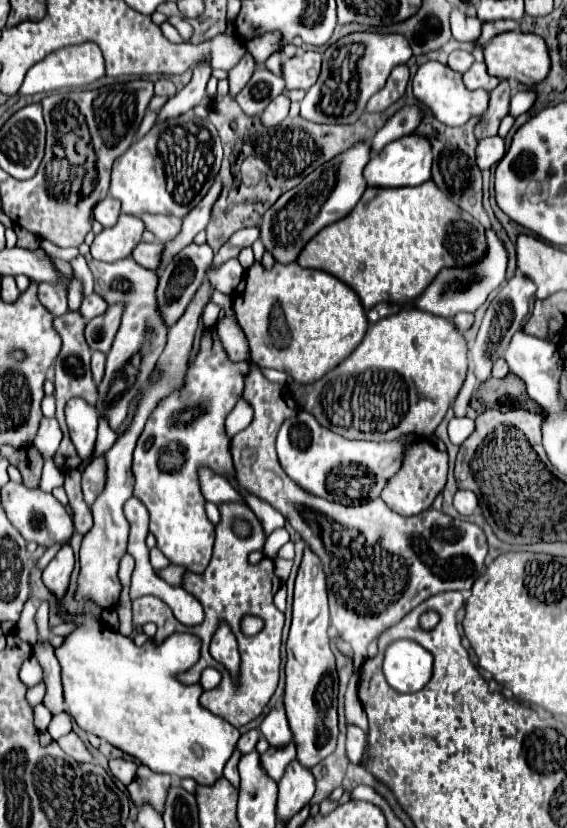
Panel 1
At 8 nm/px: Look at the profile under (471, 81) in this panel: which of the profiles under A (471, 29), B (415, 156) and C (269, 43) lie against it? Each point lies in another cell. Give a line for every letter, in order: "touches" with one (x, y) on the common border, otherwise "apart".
A: apart
B: apart
C: apart

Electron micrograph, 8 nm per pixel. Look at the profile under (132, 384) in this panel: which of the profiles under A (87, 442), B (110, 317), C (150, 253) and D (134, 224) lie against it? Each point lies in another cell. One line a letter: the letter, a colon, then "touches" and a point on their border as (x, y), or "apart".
A: touches (96, 411)
B: touches (120, 321)
C: touches (142, 265)
D: touches (111, 261)

